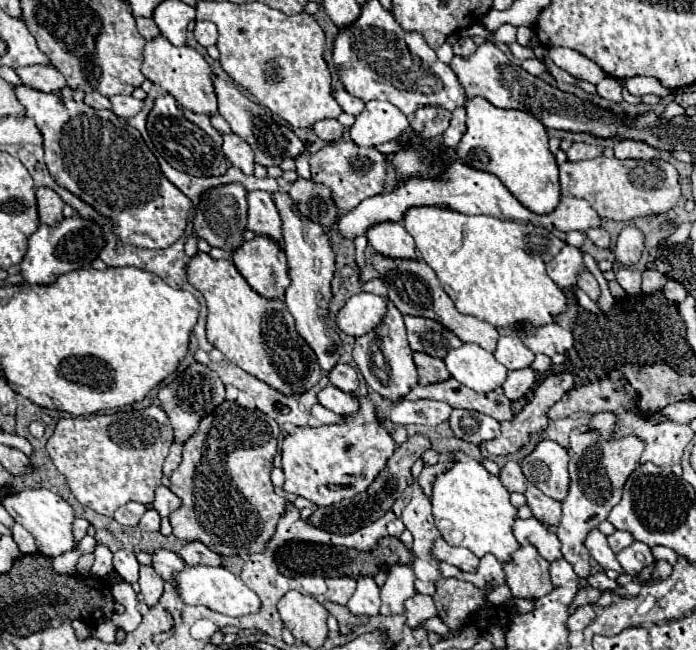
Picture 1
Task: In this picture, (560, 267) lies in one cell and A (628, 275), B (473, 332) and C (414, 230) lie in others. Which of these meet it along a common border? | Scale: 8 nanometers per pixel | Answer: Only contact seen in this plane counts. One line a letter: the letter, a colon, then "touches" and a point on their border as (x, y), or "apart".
A: apart
B: apart
C: touches (547, 272)

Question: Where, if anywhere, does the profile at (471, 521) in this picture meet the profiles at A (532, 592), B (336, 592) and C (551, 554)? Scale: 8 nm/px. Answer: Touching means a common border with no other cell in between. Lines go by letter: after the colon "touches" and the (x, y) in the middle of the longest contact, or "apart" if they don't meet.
A: touches (511, 556)
B: apart
C: touches (514, 535)

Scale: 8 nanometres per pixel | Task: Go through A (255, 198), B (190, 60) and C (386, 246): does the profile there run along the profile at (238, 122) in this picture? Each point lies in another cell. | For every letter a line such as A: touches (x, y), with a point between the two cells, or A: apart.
A: apart
B: touches (215, 94)
C: apart

